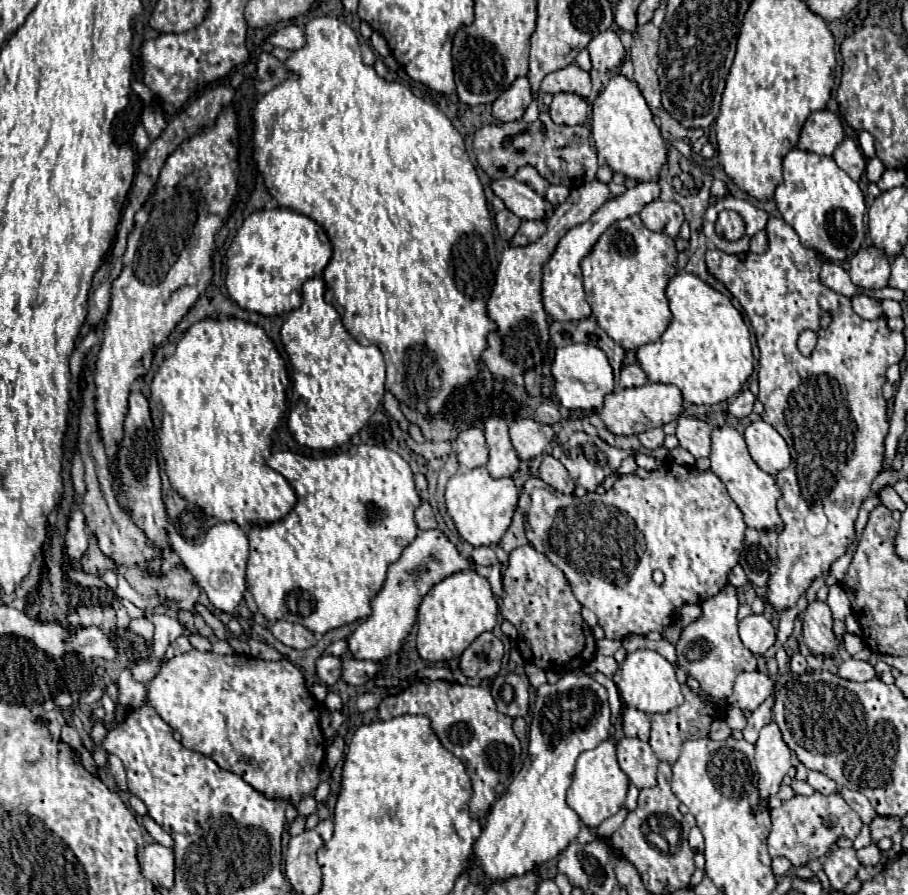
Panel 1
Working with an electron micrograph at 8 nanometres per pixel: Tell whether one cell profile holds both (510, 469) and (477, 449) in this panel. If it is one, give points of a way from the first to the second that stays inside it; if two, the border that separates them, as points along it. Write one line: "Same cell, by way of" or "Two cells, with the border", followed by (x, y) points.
Two cells, with the border (482, 427), (484, 428), (486, 441), (489, 447), (489, 461), (488, 464), (485, 466)

